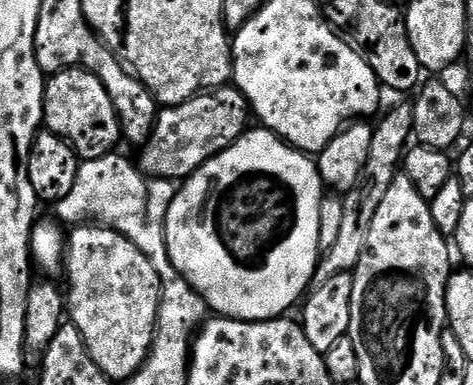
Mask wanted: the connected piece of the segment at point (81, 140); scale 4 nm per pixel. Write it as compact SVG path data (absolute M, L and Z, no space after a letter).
M65 68L61 72L54 72L48 77L45 86L45 122L44 127L57 136L62 136L68 144L72 144L78 161L84 162L103 158L114 151L118 143L122 143L121 119L117 117L115 106L111 102L111 94L99 82L95 74L85 68Z

